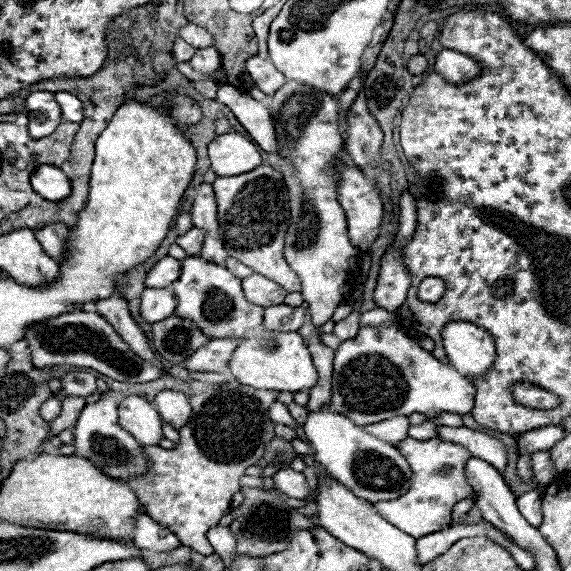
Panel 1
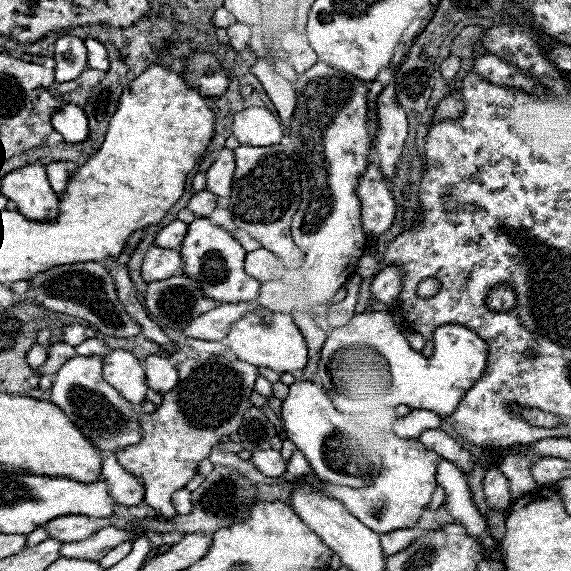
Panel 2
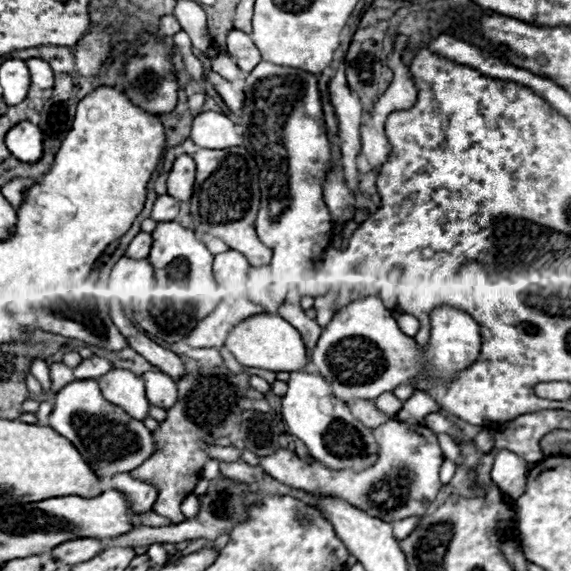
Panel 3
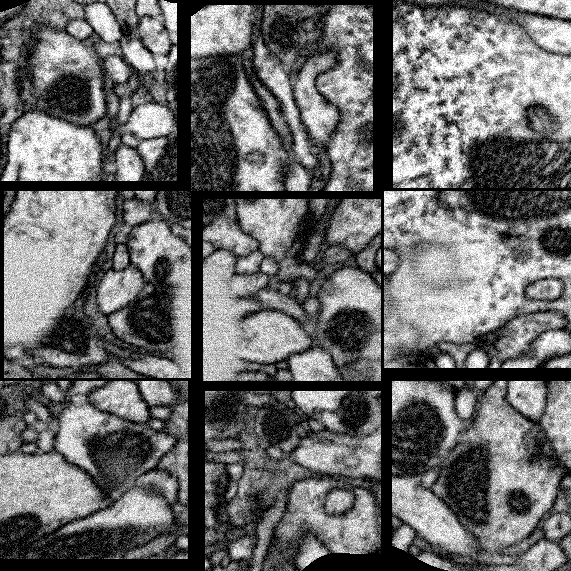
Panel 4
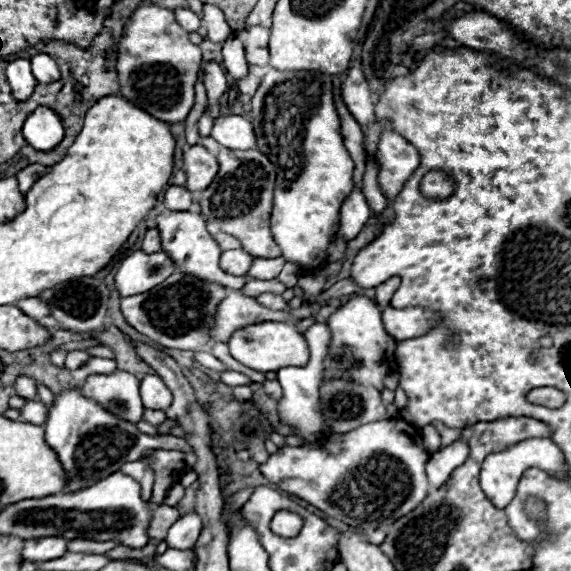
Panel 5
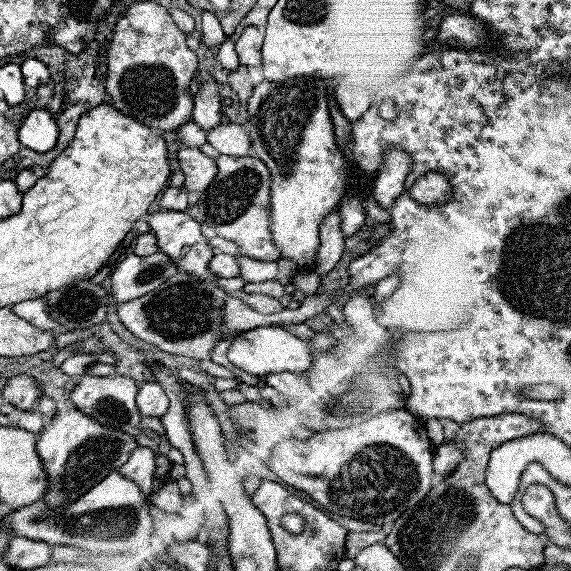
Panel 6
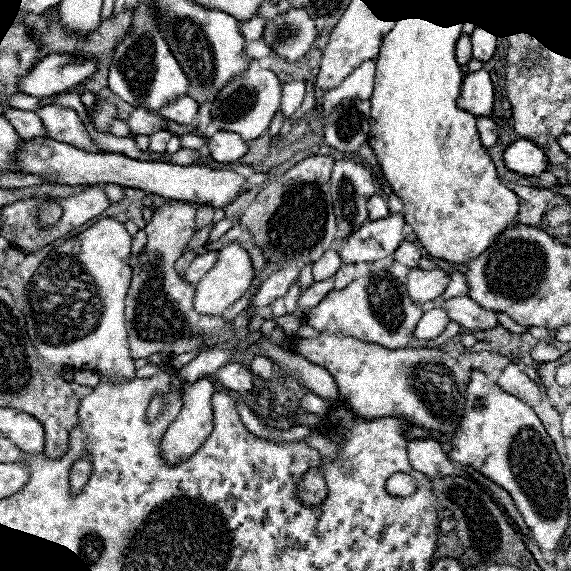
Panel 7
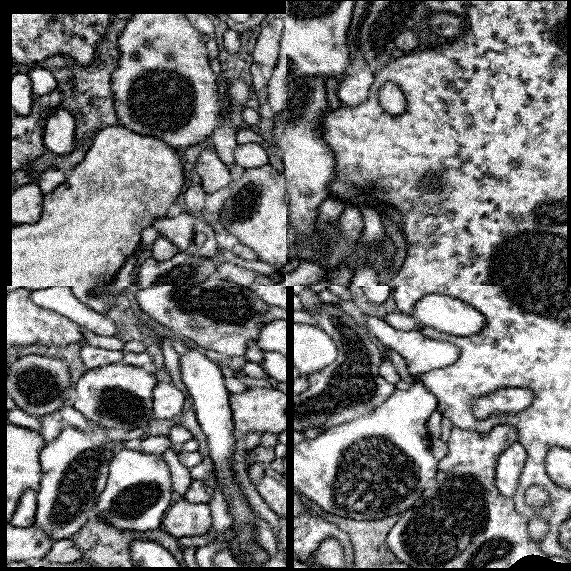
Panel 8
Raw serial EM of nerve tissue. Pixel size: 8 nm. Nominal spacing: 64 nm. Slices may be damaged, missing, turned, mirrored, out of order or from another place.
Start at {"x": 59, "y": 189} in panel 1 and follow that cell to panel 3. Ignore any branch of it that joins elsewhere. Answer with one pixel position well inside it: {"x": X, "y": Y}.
{"x": 25, "y": 141}

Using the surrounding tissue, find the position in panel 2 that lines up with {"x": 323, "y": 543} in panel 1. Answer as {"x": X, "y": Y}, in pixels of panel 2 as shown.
{"x": 287, "y": 524}

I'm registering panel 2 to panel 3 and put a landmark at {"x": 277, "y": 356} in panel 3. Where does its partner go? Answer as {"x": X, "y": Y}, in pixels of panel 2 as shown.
{"x": 282, "y": 357}

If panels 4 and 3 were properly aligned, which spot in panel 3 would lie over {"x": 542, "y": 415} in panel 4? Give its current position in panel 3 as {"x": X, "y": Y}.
{"x": 520, "y": 497}

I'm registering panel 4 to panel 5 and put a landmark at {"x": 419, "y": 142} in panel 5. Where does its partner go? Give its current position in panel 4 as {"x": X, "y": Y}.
{"x": 340, "y": 96}

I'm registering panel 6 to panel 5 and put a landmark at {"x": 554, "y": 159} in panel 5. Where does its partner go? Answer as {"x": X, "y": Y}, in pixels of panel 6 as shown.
{"x": 558, "y": 153}

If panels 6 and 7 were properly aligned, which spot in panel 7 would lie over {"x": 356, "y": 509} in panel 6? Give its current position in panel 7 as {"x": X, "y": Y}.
{"x": 43, "y": 275}

